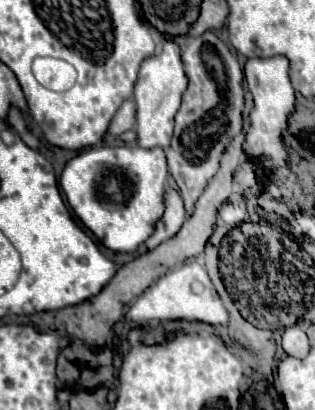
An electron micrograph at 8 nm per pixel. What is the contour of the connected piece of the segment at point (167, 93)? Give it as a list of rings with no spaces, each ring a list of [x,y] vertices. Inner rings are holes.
[[[165,38],[161,52],[143,60],[139,78],[135,84],[135,104],[137,104],[137,138],[143,148],[167,148],[173,136],[173,118],[179,110],[181,96],[187,90],[187,74],[183,72],[181,46],[173,38]]]

